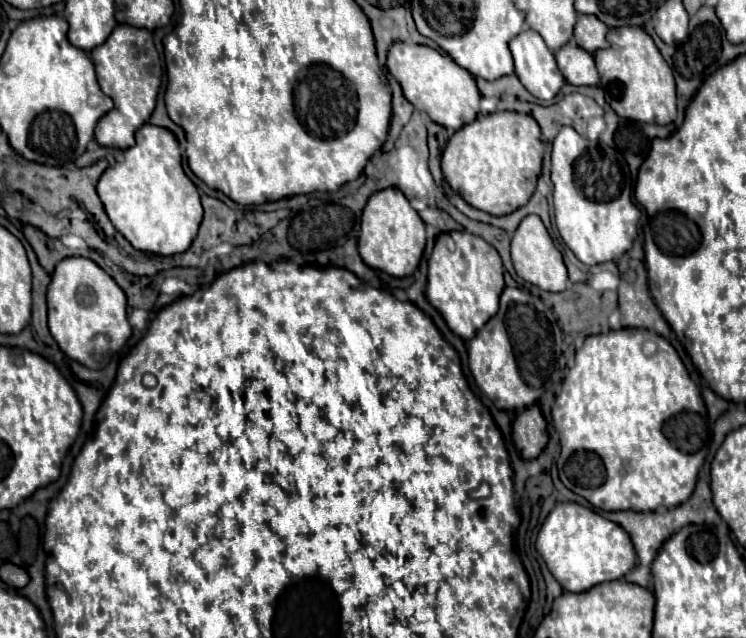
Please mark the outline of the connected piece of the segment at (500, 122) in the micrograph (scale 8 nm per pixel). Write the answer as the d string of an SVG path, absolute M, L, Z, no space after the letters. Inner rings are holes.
M496 112L478 116L472 124L456 130L442 152L442 172L450 188L468 204L494 216L504 216L530 200L542 170L542 154L540 126L532 116Z

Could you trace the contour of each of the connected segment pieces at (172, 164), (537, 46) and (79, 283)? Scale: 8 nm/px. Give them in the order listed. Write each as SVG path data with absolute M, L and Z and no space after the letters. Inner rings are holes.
M144 124L136 132L136 144L126 148L122 152L122 160L108 166L100 180L96 182L96 192L104 204L104 210L114 224L114 228L136 248L142 252L154 252L162 256L172 256L186 252L198 232L198 226L202 222L202 204L198 190L194 182L184 174L182 170L182 154L180 154L180 144L178 138L172 130L154 126L154 124Z
M530 28L510 40L516 76L540 100L552 100L566 82L542 36Z
M80 256L64 258L62 262L58 262L56 270L51 275L50 286L48 286L48 328L66 356L94 370L104 368L110 362L112 354L120 352L132 334L126 316L124 292L120 292L120 286L98 264Z

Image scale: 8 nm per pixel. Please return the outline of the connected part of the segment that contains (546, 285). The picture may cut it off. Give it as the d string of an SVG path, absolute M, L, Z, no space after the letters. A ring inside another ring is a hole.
M528 214L526 218L522 218L520 226L516 228L516 232L512 236L512 262L514 262L516 274L520 278L524 278L526 282L530 282L542 290L550 290L550 292L566 290L568 272L566 272L564 260L562 260L560 252L556 250L556 246L552 244L552 238L550 238L546 226L542 224L540 216Z

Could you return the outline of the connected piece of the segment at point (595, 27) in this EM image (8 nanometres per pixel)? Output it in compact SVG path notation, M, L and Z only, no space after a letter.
M580 14L574 26L574 42L592 54L600 48L608 48L606 32L608 32L608 26L602 20L596 20L596 16Z

